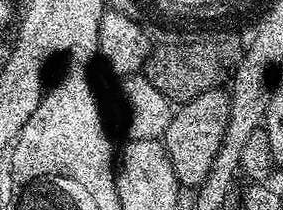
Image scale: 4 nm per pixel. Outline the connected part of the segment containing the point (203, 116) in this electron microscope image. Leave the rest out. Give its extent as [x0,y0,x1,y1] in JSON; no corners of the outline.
[162,93,227,186]

